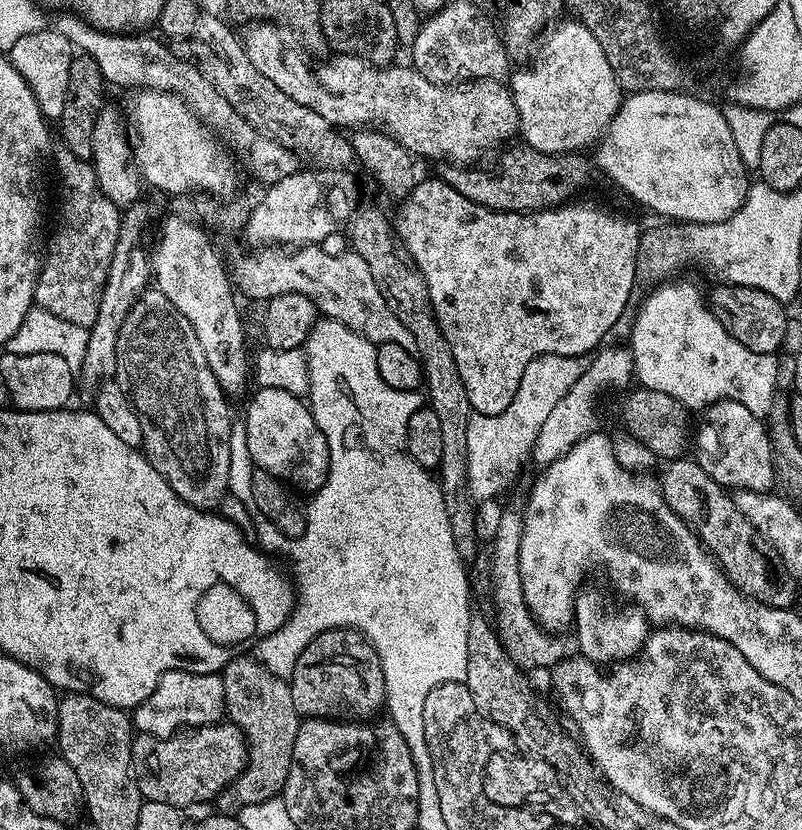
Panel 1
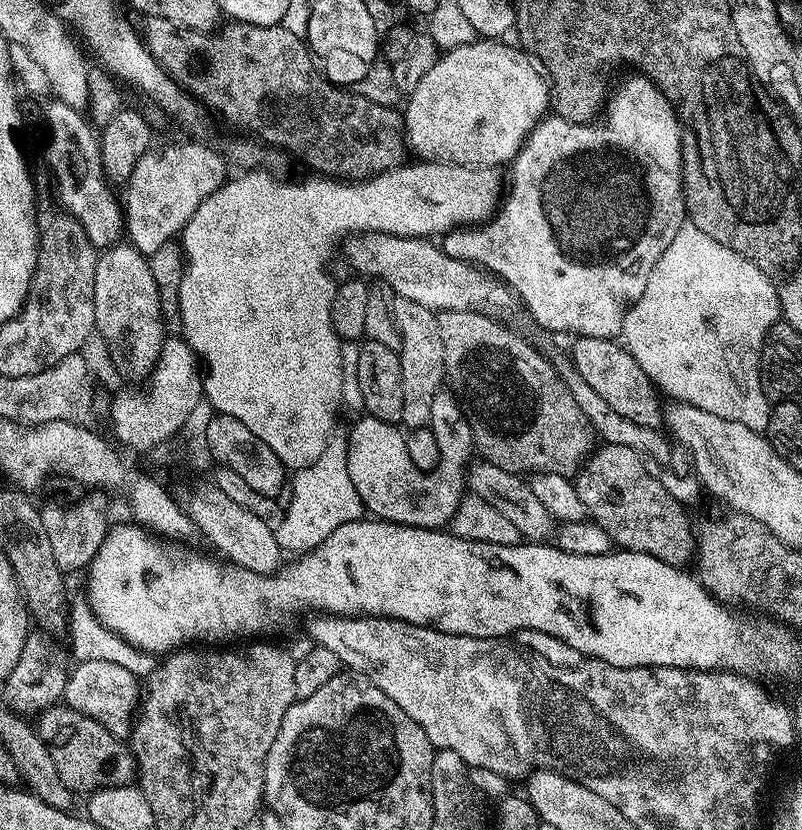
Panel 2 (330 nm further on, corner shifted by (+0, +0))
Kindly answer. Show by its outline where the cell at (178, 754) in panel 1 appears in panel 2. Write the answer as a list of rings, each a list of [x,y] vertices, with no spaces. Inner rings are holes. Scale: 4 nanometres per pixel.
[[[67,706],[49,707],[41,716],[44,717],[40,720],[38,735],[47,743],[61,781],[73,793],[91,794],[100,788],[131,785],[137,779],[135,755],[125,741],[123,744],[115,736],[111,727]]]

